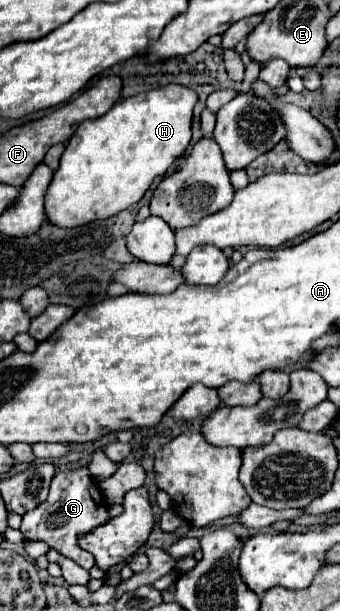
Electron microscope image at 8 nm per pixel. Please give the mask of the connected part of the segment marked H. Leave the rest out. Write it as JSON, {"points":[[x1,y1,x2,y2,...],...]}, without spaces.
{"points":[[169,83,143,95,121,99,103,117,83,121,69,139,61,157,61,165,55,171,51,189,47,191,45,207,49,221,59,227,77,227,95,219,113,217,115,213,135,205,151,187,153,179,163,177,167,169,175,163,175,159,181,157,191,143,191,119,197,101,199,95,191,87]]}

